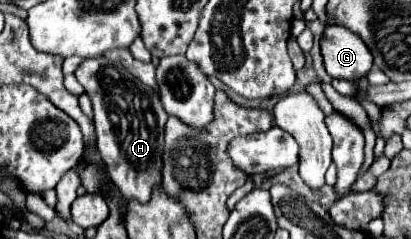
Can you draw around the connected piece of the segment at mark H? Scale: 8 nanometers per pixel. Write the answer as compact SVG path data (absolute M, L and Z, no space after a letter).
M103 56L83 60L75 70L75 76L93 102L97 150L107 166L111 182L125 200L149 202L153 190L161 184L163 134L169 118L163 110L159 94L149 90L143 82L137 82L137 78L133 78L121 62L109 62Z

